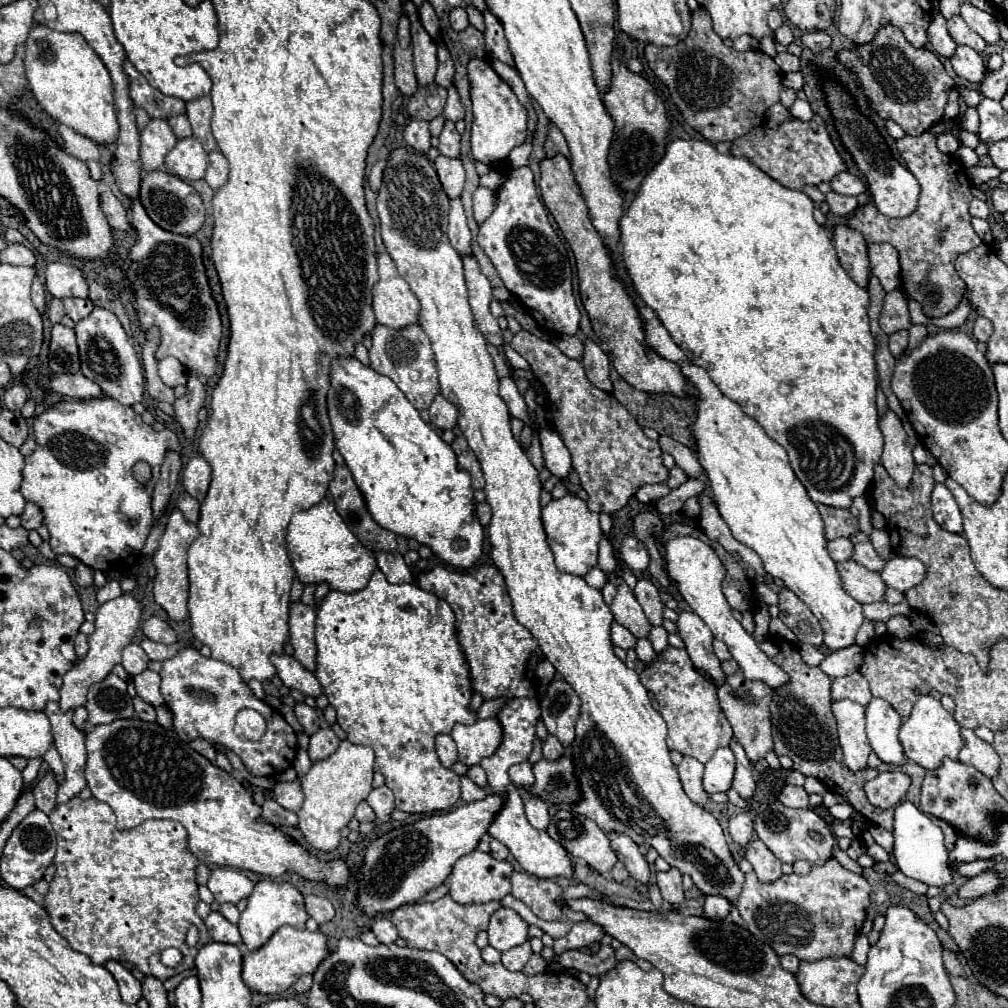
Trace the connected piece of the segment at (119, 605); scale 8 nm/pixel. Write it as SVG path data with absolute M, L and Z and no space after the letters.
M121 595L113 601L103 603L95 615L97 615L95 617L95 633L89 635L89 653L85 655L85 659L77 661L75 667L69 673L65 673L65 677L63 677L63 687L59 691L59 695L61 695L59 705L65 711L85 705L89 687L93 683L103 681L111 673L113 665L121 661L121 651L123 651L123 647L127 647L133 641L135 629L141 621L141 603L135 601L131 595Z

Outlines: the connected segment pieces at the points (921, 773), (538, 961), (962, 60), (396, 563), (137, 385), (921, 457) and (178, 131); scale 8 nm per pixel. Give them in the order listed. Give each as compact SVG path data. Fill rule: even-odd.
M907 761L907 763L903 763L903 767L899 767L899 769L911 775L912 778L911 785L921 785L926 773L925 769L917 765L917 763L913 763L911 761Z
M533 953L531 955L531 959L527 961L527 965L523 967L523 973L525 975L537 975L537 973L545 973L547 971L547 963L543 961L543 957L541 955L537 955L537 953Z
M957 45L955 53L949 61L951 61L955 73L969 83L979 83L985 77L985 65L983 65L981 55L967 45Z
M377 553L377 565L389 583L411 583L413 575L399 553Z
M97 307L97 309L93 309L93 313L89 317L85 317L83 321L79 321L75 325L75 335L77 335L77 343L79 343L81 373L87 379L97 381L97 385L101 385L103 395L113 397L121 405L131 407L131 405L139 403L143 397L143 391L145 391L145 377L143 377L139 355L135 353L133 345L129 343L127 333L123 331L119 319L111 311Z
M921 443L915 447L915 451L913 451L913 457L915 457L915 463L925 463L925 465L937 465L937 461L935 461L935 457L929 453L929 449L925 449Z
M175 115L175 117L169 117L167 123L169 123L169 127L173 129L173 133L175 133L177 139L191 137L191 125L189 125L187 115Z

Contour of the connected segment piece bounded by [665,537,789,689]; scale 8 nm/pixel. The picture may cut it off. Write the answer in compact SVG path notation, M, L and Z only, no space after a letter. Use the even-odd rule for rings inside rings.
M675 537L665 545L665 563L667 563L669 577L677 583L677 589L683 595L683 599L687 601L687 605L707 623L707 627L711 629L715 639L723 641L729 647L733 659L739 663L739 667L747 679L765 681L773 689L789 681L789 675L781 667L777 667L759 649L755 639L733 617L733 609L721 591L725 567L721 563L721 559L717 557L717 553L707 543L703 543L701 539L695 539L695 537Z

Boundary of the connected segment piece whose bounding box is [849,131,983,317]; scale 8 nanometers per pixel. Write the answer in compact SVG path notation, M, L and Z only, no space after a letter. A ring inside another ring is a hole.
M931 131L919 137L905 135L897 139L897 151L919 181L921 197L917 209L909 217L893 218L881 215L874 204L868 203L855 211L849 227L861 231L867 243L891 243L899 251L901 279L909 297L921 303L927 317L943 317L957 309L965 295L965 281L961 281L953 267L957 255L983 243L971 227L971 183L957 161L937 149L937 137ZM939 235L943 237L941 241L937 241Z

